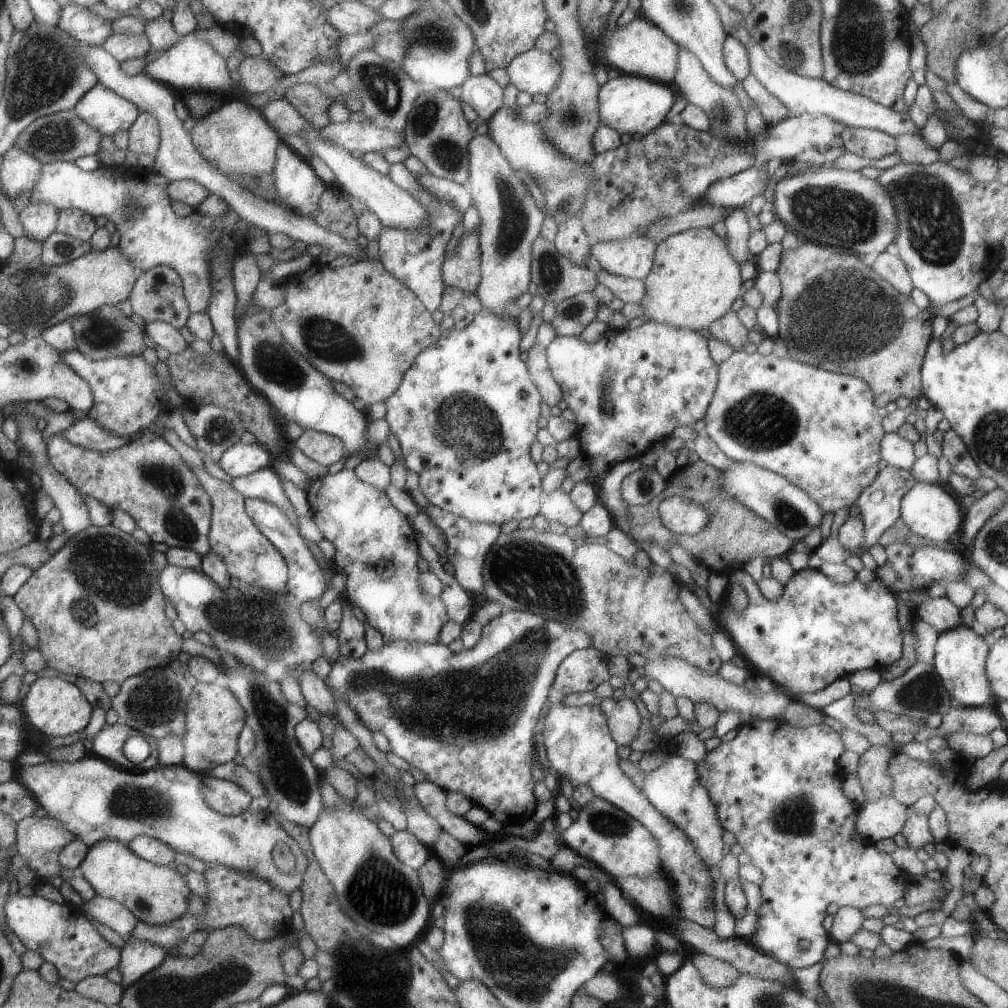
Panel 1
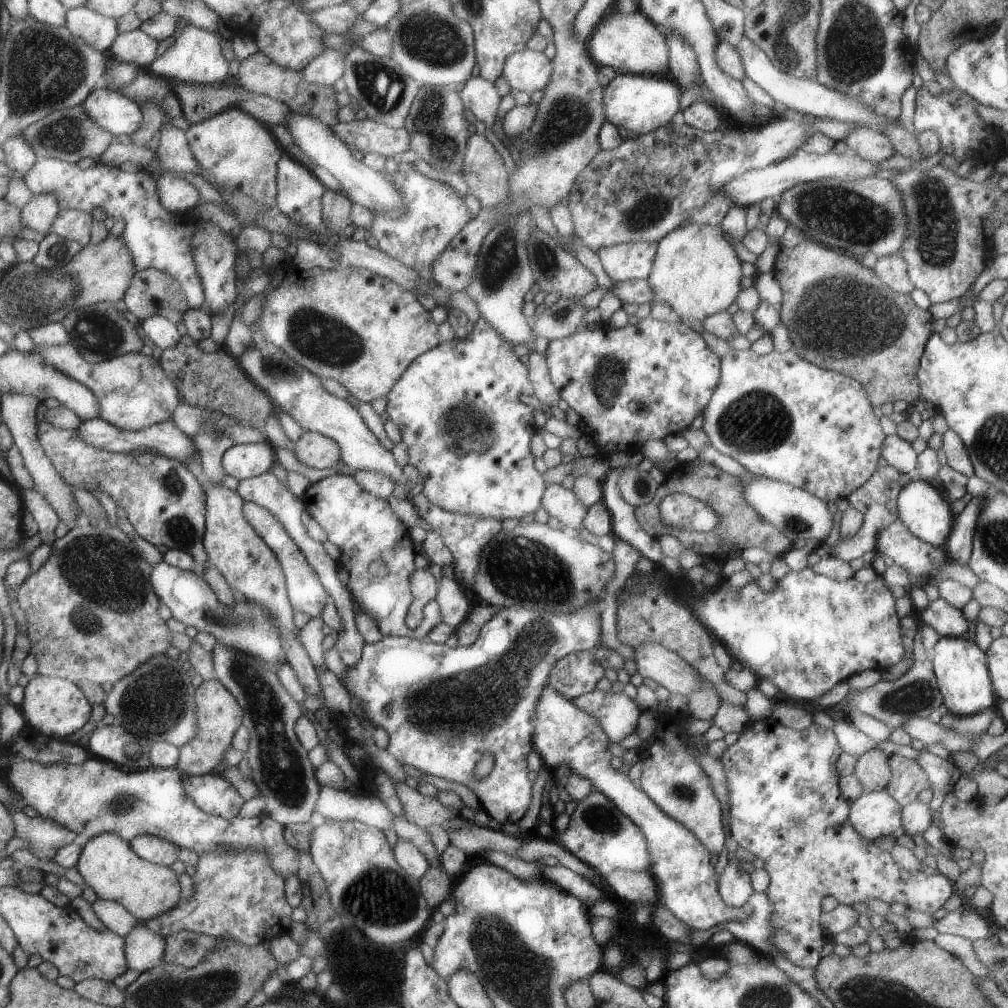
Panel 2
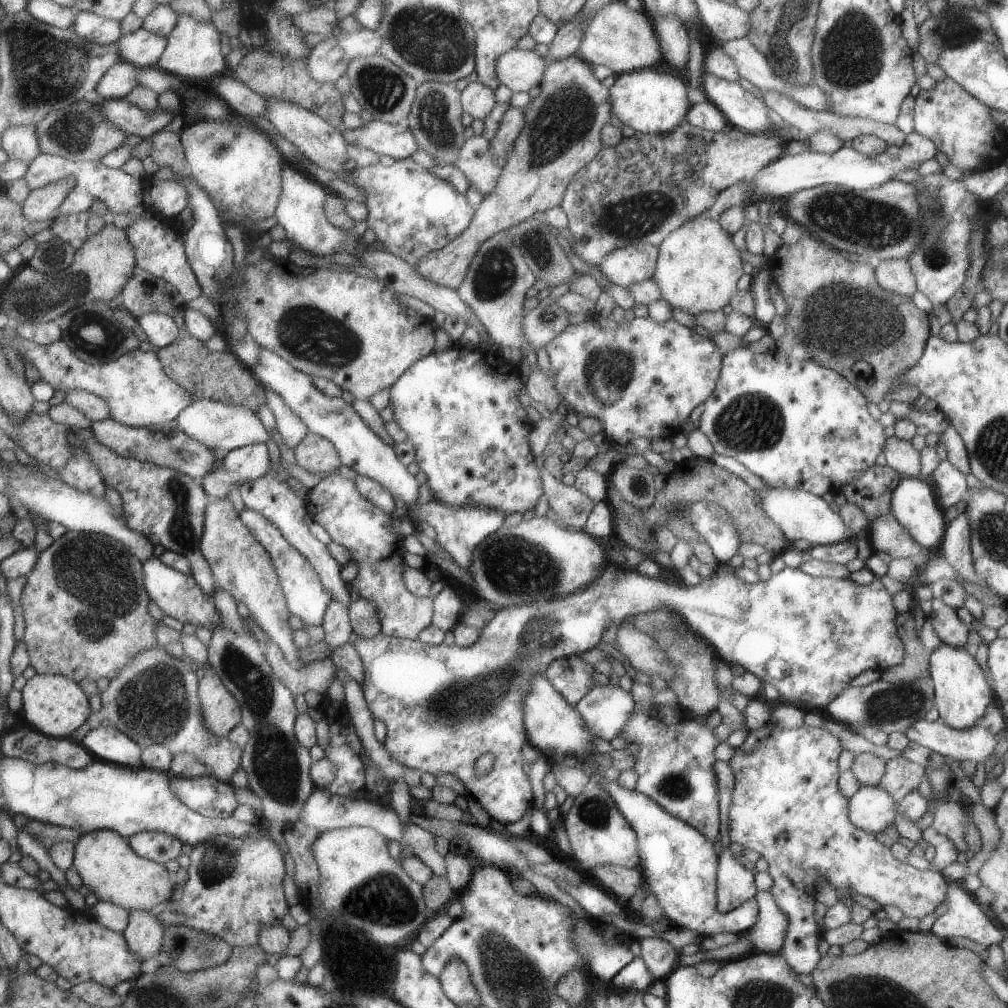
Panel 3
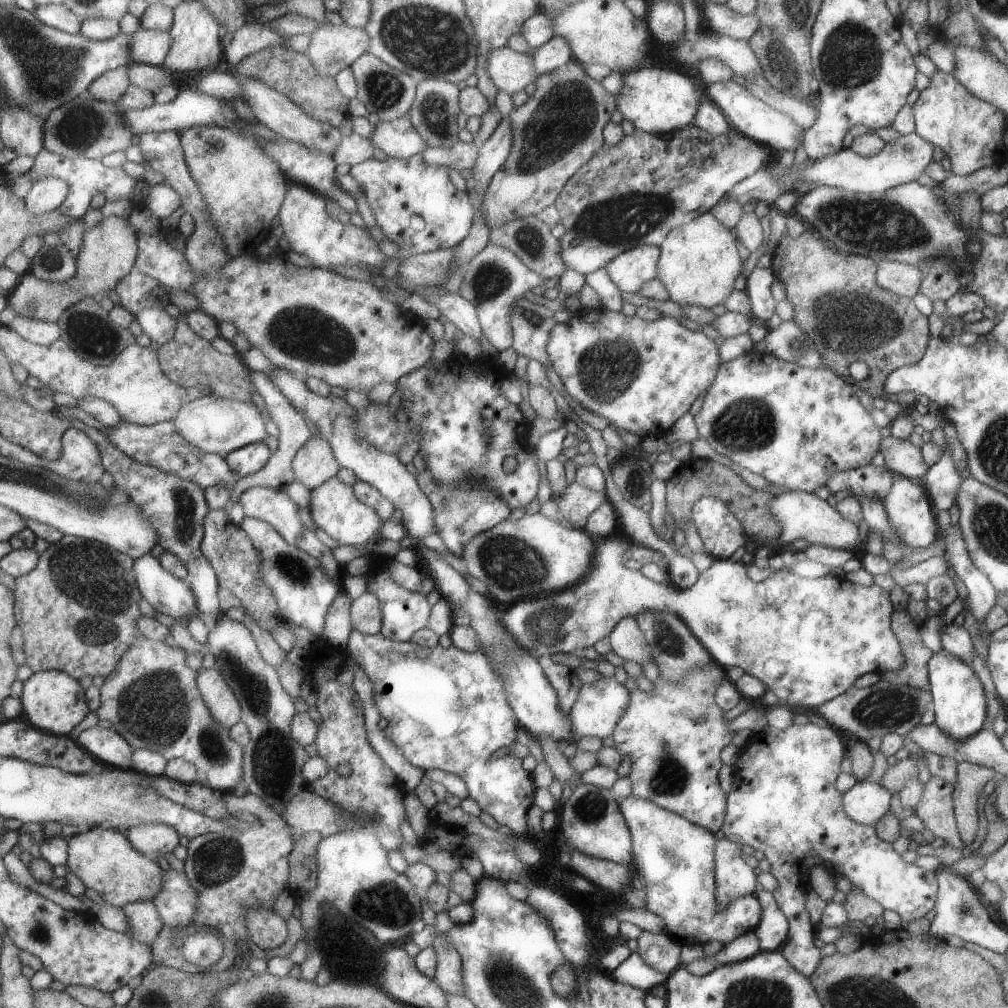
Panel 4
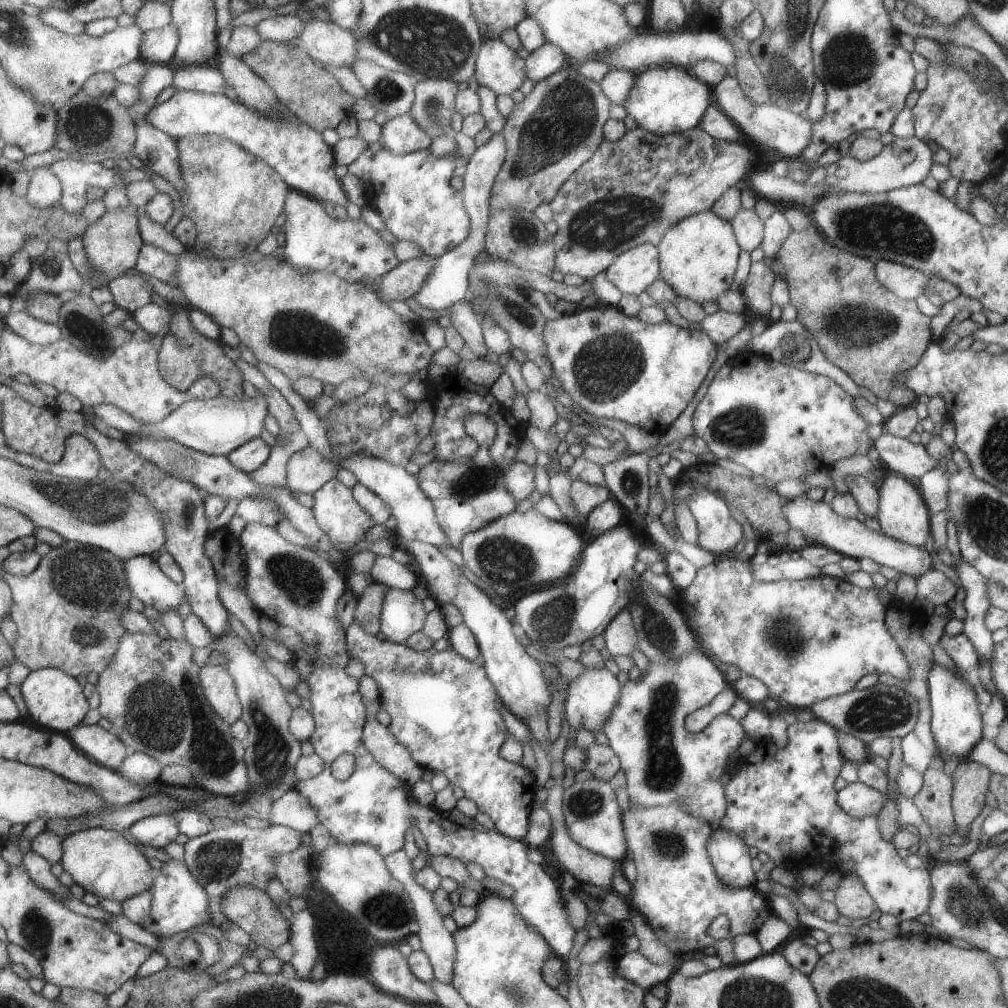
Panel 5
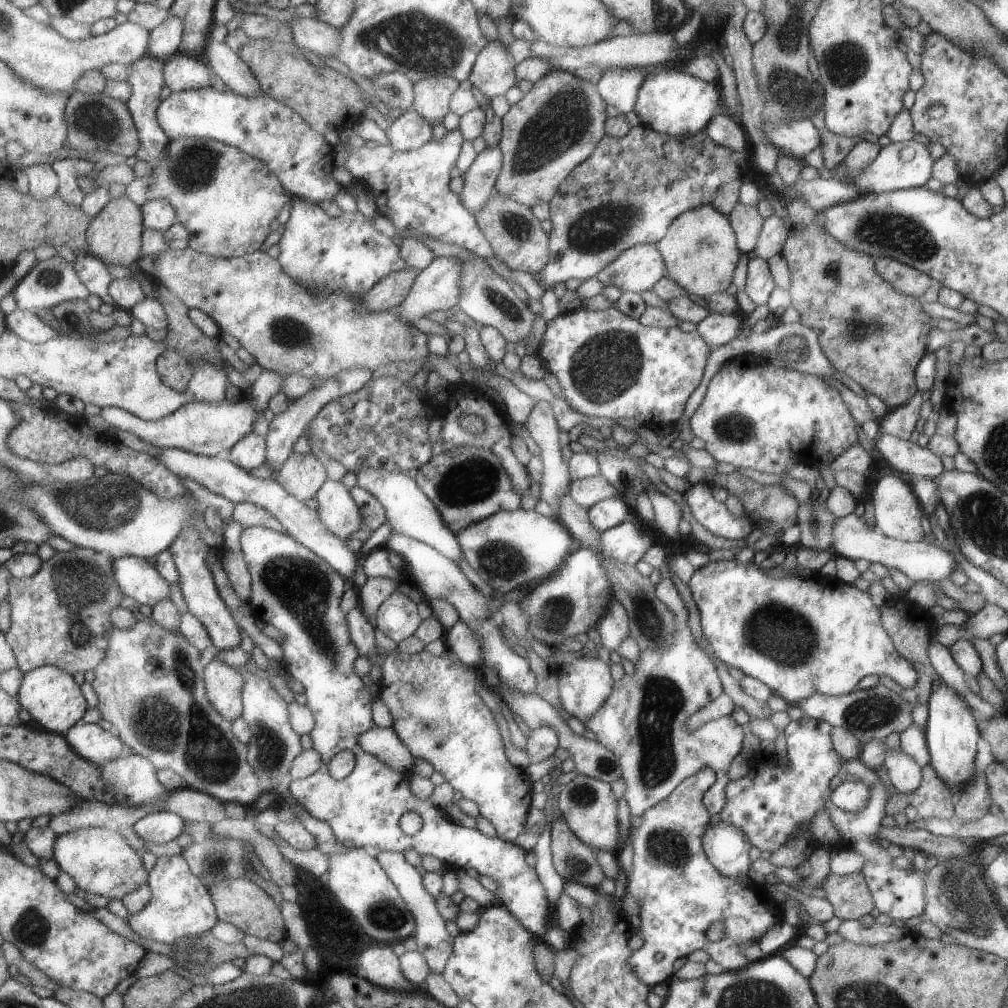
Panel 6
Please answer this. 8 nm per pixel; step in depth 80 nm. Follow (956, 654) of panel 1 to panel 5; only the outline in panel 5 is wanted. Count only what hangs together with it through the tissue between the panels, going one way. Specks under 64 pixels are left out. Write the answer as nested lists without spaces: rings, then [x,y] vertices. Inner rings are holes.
[[[933,663],[927,673],[928,696],[930,699],[930,730],[941,756],[953,755],[965,760],[968,750],[981,738],[981,710],[975,699],[972,684],[957,671]]]

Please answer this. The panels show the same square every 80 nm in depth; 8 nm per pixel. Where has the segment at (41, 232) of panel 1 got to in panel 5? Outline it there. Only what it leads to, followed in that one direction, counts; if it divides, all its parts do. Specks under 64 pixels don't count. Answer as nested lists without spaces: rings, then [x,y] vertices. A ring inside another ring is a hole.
[[[45,167],[31,170],[32,183],[27,198],[38,208],[48,209],[62,202],[64,188],[61,179]]]

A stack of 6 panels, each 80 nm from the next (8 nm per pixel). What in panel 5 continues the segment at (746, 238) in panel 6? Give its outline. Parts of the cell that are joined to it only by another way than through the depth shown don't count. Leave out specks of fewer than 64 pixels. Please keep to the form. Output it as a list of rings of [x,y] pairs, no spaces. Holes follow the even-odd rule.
[[[740,208],[730,223],[740,250],[750,253],[760,246],[764,226],[754,209]]]

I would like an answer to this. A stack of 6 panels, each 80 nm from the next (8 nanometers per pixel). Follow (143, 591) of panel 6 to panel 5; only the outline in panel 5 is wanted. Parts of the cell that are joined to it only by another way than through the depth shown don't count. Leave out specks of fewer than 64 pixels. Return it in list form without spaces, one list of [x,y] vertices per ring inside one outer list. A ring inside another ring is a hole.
[[[153,556],[133,557],[125,562],[134,596],[145,606],[164,613],[177,611],[185,600],[188,602],[185,586],[170,579]]]

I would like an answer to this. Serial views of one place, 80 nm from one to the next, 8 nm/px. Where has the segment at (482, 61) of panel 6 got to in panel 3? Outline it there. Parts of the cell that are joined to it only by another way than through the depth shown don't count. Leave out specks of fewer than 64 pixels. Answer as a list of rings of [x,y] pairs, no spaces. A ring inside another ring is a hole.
[[[515,48],[497,57],[496,75],[512,93],[527,92],[541,82],[546,64],[547,60],[534,51]]]

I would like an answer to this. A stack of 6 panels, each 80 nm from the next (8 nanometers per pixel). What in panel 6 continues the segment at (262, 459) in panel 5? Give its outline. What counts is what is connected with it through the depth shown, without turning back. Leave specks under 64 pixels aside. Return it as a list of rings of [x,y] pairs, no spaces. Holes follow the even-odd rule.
[[[252,432],[242,438],[227,456],[237,466],[252,471],[268,462],[268,442],[265,436]]]

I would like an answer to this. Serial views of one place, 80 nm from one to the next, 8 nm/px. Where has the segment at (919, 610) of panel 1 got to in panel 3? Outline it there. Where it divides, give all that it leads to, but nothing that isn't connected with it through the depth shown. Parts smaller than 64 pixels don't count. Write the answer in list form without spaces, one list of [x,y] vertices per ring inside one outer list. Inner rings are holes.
[[[935,597],[929,602],[931,609],[925,618],[929,619],[933,630],[942,642],[949,646],[971,649],[970,642],[967,642],[967,632],[970,630],[970,626],[959,620],[956,609],[947,606],[942,600]]]

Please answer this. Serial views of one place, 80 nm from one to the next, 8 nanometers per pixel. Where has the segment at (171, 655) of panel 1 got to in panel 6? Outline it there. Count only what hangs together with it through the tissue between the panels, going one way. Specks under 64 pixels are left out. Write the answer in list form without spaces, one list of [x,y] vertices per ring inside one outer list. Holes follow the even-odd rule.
[[[74,545],[70,551],[55,552],[55,554],[48,560],[44,561],[40,571],[35,573],[35,576],[29,578],[11,577],[10,580],[10,593],[8,599],[12,604],[12,629],[6,633],[9,644],[12,645],[12,649],[16,652],[19,667],[23,669],[24,673],[35,670],[45,665],[53,665],[62,669],[65,669],[69,674],[77,674],[77,672],[89,672],[89,670],[96,670],[101,663],[104,662],[105,655],[108,654],[108,648],[110,645],[110,637],[114,631],[114,624],[112,623],[112,612],[119,607],[121,600],[125,598],[125,593],[118,583],[116,577],[116,570],[114,569],[114,558],[105,554],[104,552],[90,549],[89,547],[82,547]]]

